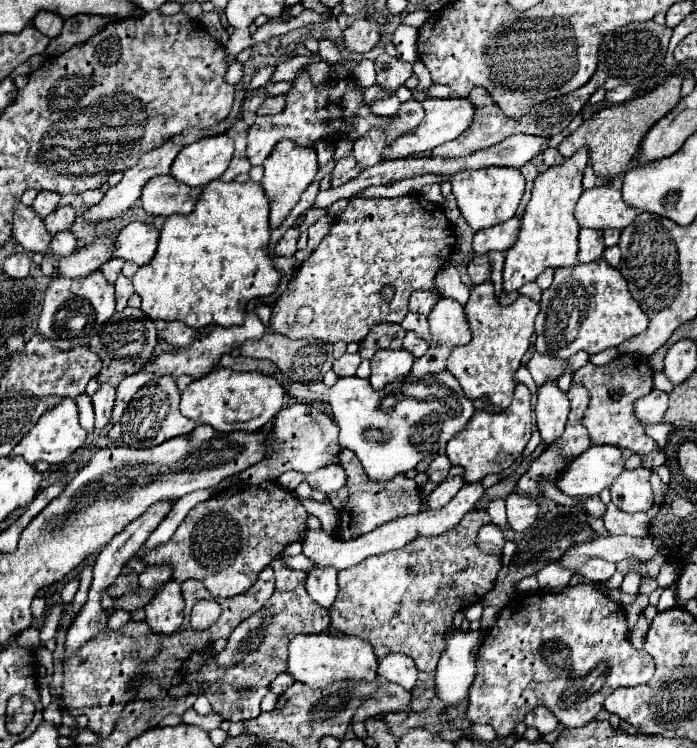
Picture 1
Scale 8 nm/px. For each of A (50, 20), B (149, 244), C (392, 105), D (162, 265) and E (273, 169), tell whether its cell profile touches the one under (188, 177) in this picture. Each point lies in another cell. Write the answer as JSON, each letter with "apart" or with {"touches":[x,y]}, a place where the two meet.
{"A":"apart","B":"apart","C":"apart","D":{"touches":[210,182]},"E":"apart"}

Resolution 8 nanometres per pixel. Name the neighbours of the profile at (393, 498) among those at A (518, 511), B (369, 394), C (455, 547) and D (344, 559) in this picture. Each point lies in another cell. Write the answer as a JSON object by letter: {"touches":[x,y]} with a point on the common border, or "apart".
{"A":"apart","B":{"touches":[365,471]},"C":"apart","D":{"touches":[378,526]}}

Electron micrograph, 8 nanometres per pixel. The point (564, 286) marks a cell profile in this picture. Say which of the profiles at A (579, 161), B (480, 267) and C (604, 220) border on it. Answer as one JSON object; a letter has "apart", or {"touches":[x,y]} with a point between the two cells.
{"A":{"touches":[567,266]},"B":"apart","C":"apart"}

